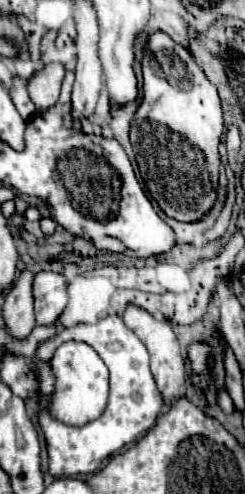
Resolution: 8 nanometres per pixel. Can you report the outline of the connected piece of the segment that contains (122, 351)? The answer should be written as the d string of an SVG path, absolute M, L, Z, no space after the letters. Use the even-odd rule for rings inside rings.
M106 317L96 323L80 323L70 329L64 329L60 335L56 335L52 341L44 341L38 345L36 351L36 379L38 379L38 423L42 427L44 439L46 439L46 451L48 451L48 467L50 475L54 477L70 477L70 475L84 475L94 473L104 459L126 447L128 443L134 443L142 433L146 433L158 413L162 411L164 403L156 389L156 383L150 373L150 357L148 349L144 349L144 343L124 325L120 317ZM66 341L82 341L88 343L106 363L110 371L110 397L104 413L86 423L84 427L72 427L56 417L52 417L48 409L48 401L54 395L56 379L52 373L50 359L54 357L54 351L66 343Z

